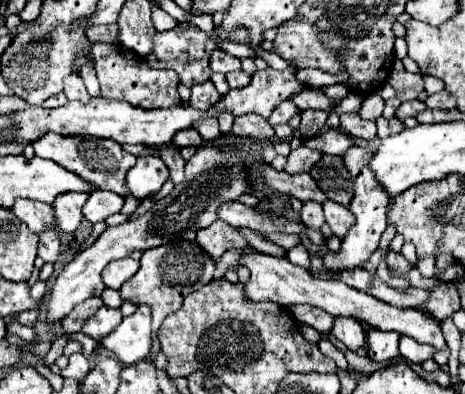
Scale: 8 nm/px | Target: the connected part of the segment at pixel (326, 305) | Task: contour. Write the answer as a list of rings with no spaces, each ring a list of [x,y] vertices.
[[[247,255],[243,257],[245,267],[251,271],[251,281],[245,285],[243,297],[247,301],[273,301],[277,305],[289,307],[293,303],[309,303],[313,307],[319,307],[327,311],[333,317],[353,317],[359,321],[365,321],[371,327],[377,327],[381,331],[397,331],[401,335],[409,335],[419,343],[435,345],[435,349],[445,349],[447,343],[441,333],[441,323],[435,317],[427,317],[427,313],[419,313],[419,309],[399,309],[393,305],[387,305],[363,291],[351,289],[349,285],[341,281],[327,281],[327,279],[315,279],[307,269],[293,265],[287,257],[273,257],[273,255]]]

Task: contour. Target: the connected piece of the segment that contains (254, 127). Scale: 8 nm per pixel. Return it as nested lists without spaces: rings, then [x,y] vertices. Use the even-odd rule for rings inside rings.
[[[249,113],[249,115],[243,115],[243,117],[235,117],[229,135],[259,139],[259,141],[271,141],[275,137],[275,131],[267,123],[267,119],[255,115],[255,113]]]

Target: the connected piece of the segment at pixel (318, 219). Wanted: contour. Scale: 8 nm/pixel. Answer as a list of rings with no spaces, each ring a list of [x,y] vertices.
[[[315,201],[303,203],[299,215],[301,215],[301,221],[303,221],[307,227],[313,227],[313,229],[319,229],[319,227],[325,223],[323,209],[321,209],[321,205],[315,203]]]

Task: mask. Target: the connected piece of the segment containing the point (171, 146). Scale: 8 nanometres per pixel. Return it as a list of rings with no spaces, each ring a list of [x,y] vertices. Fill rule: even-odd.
[[[167,143],[167,145],[159,145],[159,147],[151,147],[151,149],[155,149],[155,151],[159,151],[159,157],[167,163],[167,167],[169,167],[169,179],[177,185],[177,183],[181,183],[183,179],[185,179],[185,175],[183,175],[183,169],[185,169],[185,161],[183,161],[183,157],[181,157],[181,153],[179,153],[179,147],[175,145],[175,143]]]

